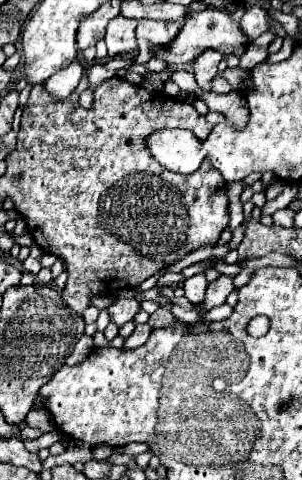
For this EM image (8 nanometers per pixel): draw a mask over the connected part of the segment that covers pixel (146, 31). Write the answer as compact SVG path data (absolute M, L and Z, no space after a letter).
M141 19L137 25L137 41L139 41L139 55L135 57L137 63L147 63L151 59L149 45L163 47L175 39L179 31L179 23L165 23L155 19Z

